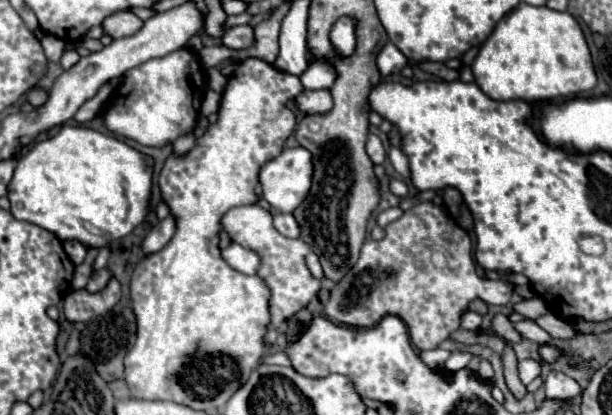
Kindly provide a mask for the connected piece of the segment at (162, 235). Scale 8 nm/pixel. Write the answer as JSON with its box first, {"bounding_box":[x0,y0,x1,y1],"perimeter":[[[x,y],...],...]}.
{"bounding_box":[142,216,174,256],"perimeter":[[[168,216],[168,218],[164,218],[162,222],[158,222],[158,224],[148,232],[148,236],[144,238],[144,242],[142,242],[144,254],[148,256],[148,254],[154,254],[154,252],[162,250],[162,248],[170,242],[172,234],[174,234],[174,220],[172,220],[172,216]]]}

